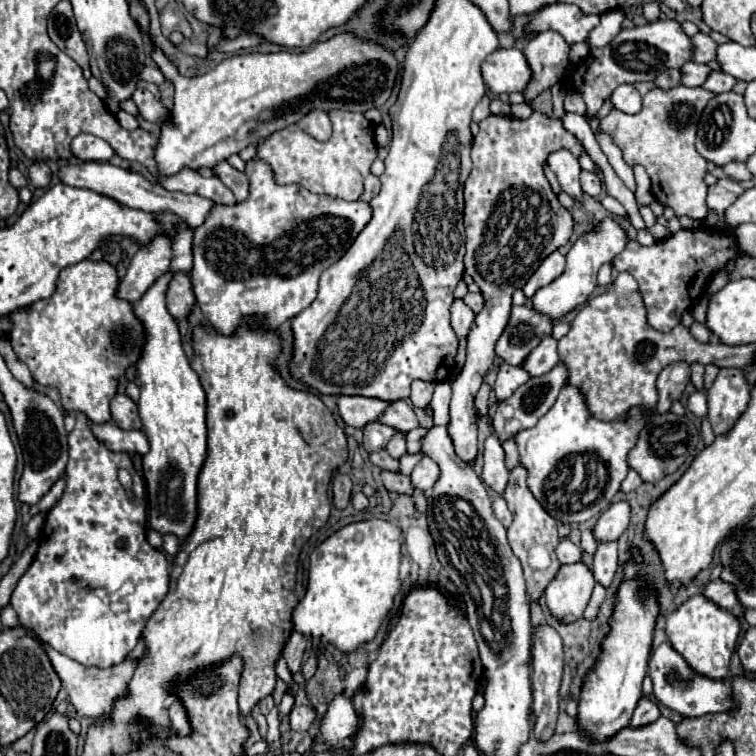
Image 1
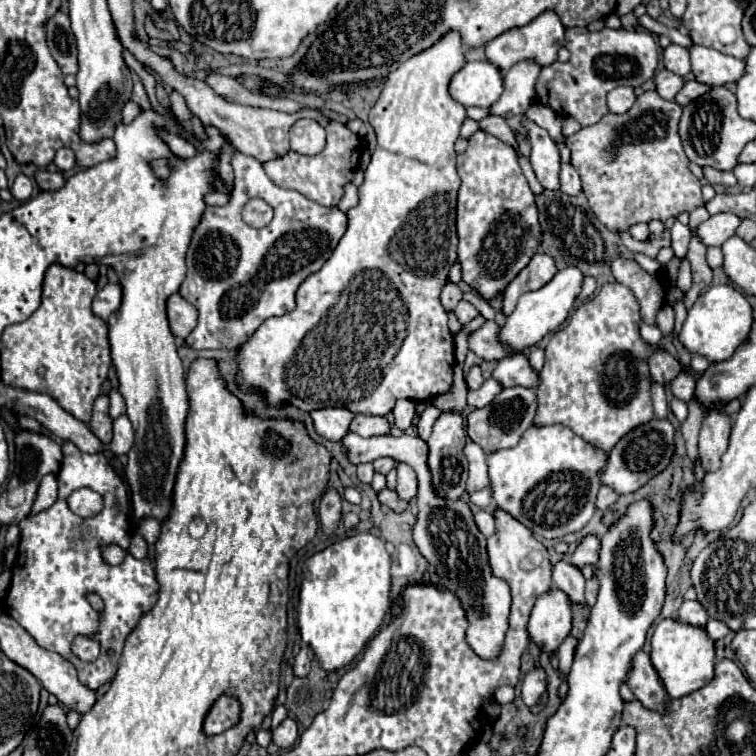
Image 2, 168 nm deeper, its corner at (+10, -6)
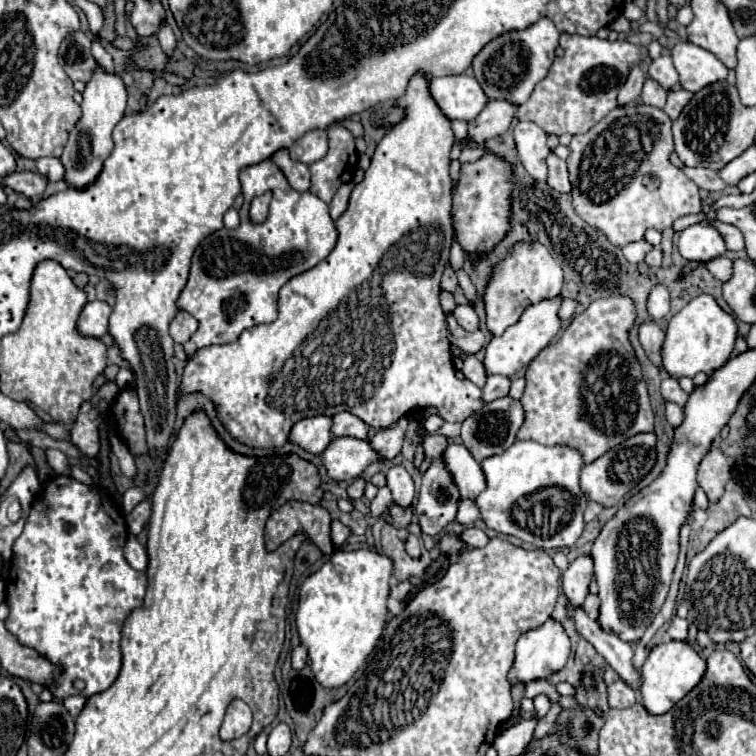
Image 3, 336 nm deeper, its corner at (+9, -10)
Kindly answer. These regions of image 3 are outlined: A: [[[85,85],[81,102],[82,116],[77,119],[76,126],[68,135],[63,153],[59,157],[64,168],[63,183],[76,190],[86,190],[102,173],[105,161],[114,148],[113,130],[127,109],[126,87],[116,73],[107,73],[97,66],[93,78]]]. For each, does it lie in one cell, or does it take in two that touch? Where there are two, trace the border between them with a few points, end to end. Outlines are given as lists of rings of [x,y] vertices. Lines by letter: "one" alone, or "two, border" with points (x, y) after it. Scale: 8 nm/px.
A: one

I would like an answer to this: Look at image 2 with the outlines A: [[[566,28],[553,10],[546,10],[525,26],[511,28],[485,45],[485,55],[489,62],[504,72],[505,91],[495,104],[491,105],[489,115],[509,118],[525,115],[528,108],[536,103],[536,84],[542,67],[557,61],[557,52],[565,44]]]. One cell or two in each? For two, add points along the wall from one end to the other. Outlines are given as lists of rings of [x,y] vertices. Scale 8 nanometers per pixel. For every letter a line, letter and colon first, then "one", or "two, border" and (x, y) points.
A: two, border (541, 67), (534, 59), (521, 58), (514, 62), (504, 73)

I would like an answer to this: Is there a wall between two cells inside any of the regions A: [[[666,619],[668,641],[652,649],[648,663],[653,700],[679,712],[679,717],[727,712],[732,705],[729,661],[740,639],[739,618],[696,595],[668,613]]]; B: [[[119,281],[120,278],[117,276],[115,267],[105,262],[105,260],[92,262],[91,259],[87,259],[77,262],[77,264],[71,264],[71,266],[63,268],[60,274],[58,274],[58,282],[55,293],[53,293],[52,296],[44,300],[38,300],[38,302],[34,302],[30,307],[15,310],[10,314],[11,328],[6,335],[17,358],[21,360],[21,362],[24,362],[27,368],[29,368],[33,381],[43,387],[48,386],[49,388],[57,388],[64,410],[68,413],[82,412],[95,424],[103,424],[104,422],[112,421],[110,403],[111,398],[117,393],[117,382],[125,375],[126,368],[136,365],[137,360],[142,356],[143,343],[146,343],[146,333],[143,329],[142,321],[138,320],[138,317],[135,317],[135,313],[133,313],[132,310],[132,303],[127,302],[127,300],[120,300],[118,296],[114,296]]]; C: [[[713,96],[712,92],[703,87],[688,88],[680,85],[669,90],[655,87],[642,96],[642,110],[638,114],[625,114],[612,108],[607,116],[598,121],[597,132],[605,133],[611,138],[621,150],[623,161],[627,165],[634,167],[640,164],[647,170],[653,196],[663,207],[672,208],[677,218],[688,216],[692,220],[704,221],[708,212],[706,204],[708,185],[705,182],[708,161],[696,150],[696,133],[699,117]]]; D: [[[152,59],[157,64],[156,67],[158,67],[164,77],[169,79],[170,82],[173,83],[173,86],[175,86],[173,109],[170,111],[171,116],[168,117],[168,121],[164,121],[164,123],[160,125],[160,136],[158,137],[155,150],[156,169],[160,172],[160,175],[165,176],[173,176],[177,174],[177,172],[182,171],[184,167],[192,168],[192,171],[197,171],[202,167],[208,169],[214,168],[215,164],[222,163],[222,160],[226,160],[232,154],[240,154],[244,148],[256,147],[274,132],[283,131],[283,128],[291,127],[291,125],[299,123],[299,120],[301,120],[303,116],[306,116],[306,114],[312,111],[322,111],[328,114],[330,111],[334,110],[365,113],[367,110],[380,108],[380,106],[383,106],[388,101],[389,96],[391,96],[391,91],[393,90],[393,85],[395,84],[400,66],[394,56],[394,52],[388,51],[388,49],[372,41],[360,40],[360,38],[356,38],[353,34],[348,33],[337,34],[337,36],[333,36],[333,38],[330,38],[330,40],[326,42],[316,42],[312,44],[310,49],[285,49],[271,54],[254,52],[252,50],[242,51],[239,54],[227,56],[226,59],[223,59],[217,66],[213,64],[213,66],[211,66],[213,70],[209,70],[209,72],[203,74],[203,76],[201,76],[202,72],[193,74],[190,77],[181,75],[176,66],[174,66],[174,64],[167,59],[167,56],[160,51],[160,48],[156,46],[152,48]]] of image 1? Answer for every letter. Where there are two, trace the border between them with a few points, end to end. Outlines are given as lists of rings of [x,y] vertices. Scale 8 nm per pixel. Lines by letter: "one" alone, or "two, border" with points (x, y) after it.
A: two, border (668, 640), (670, 645), (697, 672), (713, 679), (721, 679), (728, 676)
B: one
C: one
D: one

